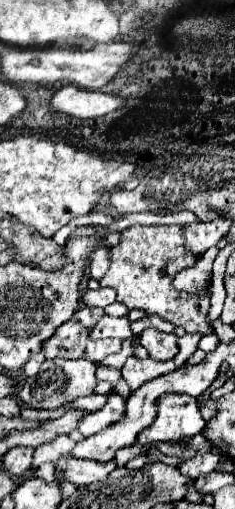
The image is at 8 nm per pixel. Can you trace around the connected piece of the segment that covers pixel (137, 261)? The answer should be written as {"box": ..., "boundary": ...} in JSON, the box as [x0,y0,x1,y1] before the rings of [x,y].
{"box":[101,224,213,334],"boundary":[[[135,224],[121,234],[121,242],[111,248],[111,268],[101,278],[101,286],[111,286],[117,290],[117,302],[125,304],[129,310],[139,308],[147,314],[159,314],[161,318],[183,326],[189,334],[211,334],[213,326],[207,320],[209,296],[199,298],[171,288],[171,280],[183,268],[193,266],[197,256],[189,254],[183,246],[181,226],[141,226]]]}

